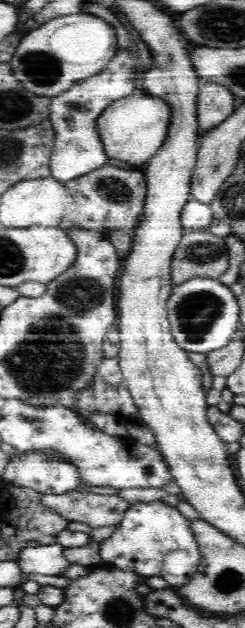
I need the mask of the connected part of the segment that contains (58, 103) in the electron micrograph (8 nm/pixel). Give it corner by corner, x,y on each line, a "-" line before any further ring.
134,44
126,49
118,49
104,70
94,76
79,80
58,96
51,97
48,122
53,125
56,139
50,155
50,167
55,180
65,184
78,176
96,170
96,168
108,165
109,159
102,141
99,140
95,122
102,116
104,109
115,100
130,96
130,93
134,92
136,88
134,83
136,79
134,66
137,63
136,50

